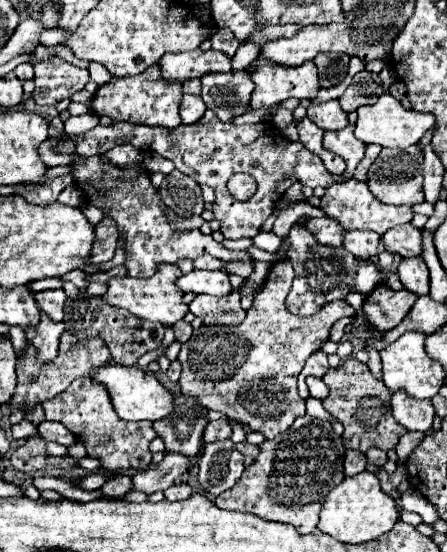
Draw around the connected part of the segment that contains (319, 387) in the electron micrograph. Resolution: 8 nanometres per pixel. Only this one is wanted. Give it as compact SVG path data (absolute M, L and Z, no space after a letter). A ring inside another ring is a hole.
M308 376L306 378L306 384L308 384L308 390L310 390L310 396L318 398L318 400L324 400L328 396L328 386L324 384L322 378L316 378L316 376Z

